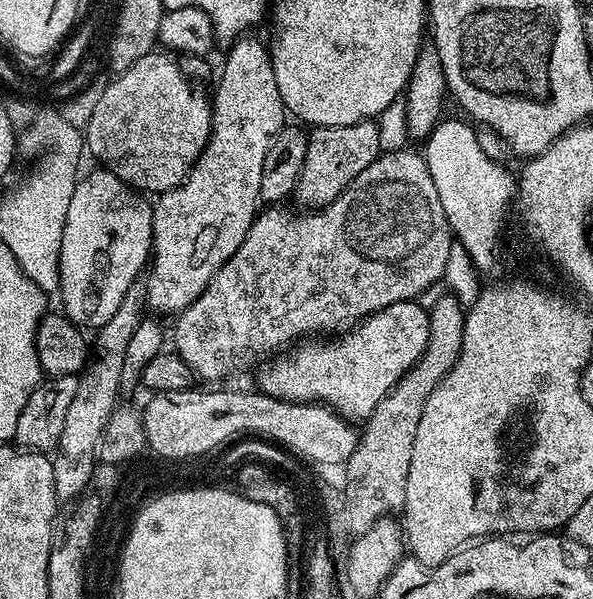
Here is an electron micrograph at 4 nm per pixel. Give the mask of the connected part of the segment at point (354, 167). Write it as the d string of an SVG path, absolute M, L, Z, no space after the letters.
M375 120L353 122L353 126L321 126L312 127L307 132L307 149L305 162L301 166L299 180L295 184L293 200L299 204L307 204L308 209L318 210L332 204L337 197L381 155L381 138L379 125Z

